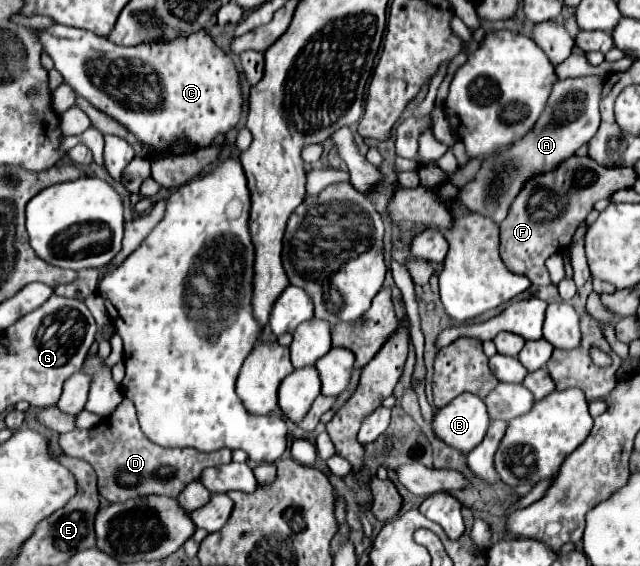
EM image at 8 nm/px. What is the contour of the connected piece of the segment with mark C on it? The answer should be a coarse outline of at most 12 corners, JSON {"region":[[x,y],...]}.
{"region":[[206,31],[120,47],[38,35],[64,81],[150,161],[240,121],[232,55]]}

